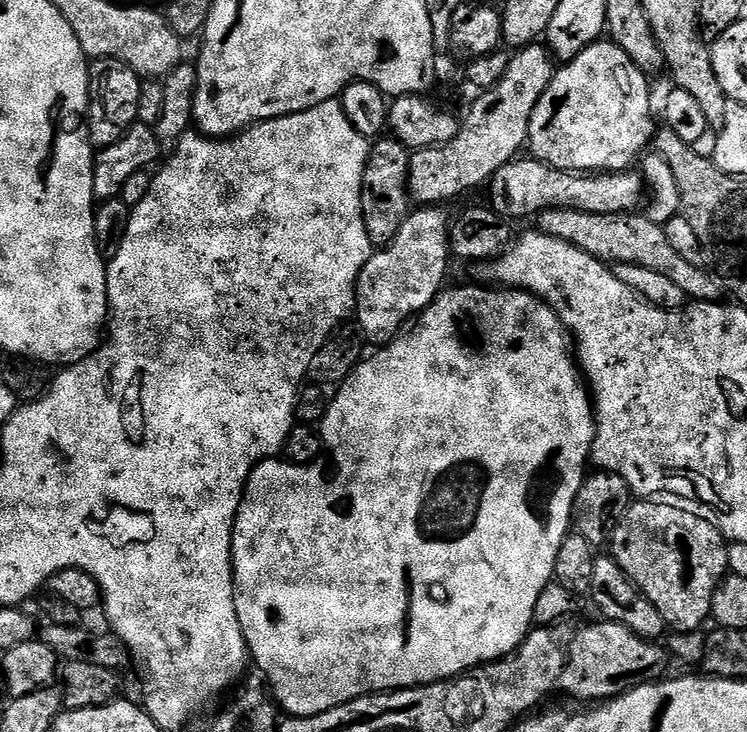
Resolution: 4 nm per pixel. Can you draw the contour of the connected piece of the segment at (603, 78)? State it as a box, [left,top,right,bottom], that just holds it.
[528,38,658,174]

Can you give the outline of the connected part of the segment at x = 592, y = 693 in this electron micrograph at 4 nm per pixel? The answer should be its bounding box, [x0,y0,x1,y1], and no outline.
[559,622,666,702]

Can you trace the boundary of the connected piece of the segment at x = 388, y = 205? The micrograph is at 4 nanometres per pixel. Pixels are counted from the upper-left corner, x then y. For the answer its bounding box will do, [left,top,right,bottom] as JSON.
[362,136,412,247]

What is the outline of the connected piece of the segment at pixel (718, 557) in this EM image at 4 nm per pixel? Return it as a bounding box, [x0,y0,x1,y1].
[610,502,729,632]

